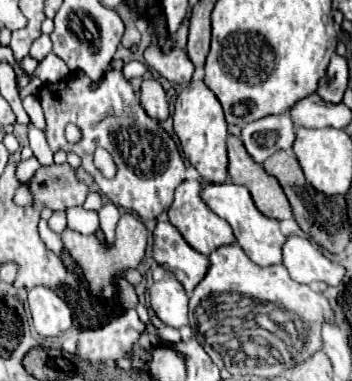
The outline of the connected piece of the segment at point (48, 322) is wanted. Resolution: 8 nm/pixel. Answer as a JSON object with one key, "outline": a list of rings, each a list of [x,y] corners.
{"outline":[[[34,287],[28,293],[28,305],[38,335],[56,337],[70,329],[72,311],[50,287]]]}

